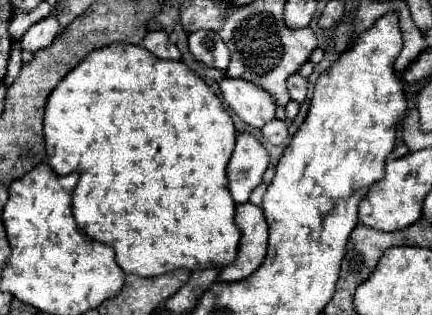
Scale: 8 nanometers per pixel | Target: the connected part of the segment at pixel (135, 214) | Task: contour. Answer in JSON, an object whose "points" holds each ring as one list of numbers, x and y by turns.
{"points":[[111,44,105,48,95,50,91,56,87,56,79,66,75,66,51,92,51,98,47,98,45,106,45,120,43,120,43,134,45,134,45,150,49,166,57,174,69,174,79,172,79,182,73,190,73,216,79,224,79,228,87,234,91,234,93,240,105,242,113,246,115,260,125,272,141,274,141,276,159,276,165,272,171,272,175,268,187,268,187,270,201,270,207,264,219,264,227,266,233,262,237,254,237,244,241,238,239,228,233,222,235,216,235,202,227,190,227,176,225,166,231,158,233,146,235,146,235,126,231,116,225,112,221,100,213,94,213,90,181,60,161,60,143,46,133,44]]}

